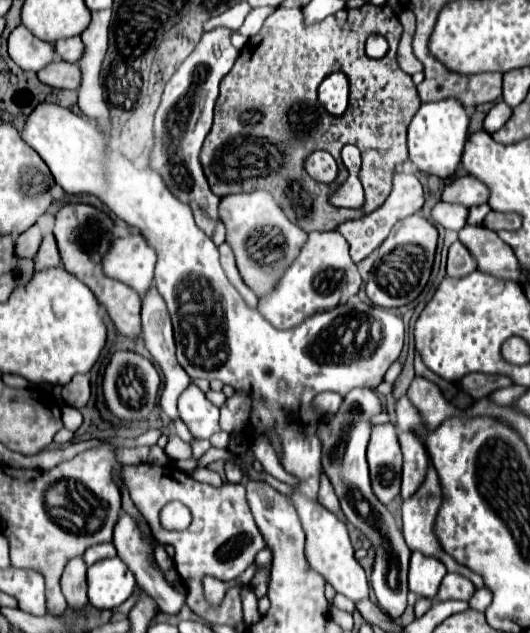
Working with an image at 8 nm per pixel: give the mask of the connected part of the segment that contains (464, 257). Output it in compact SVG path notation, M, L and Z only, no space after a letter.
M452 243L448 251L448 277L464 277L476 269L476 261L470 251L460 243Z

